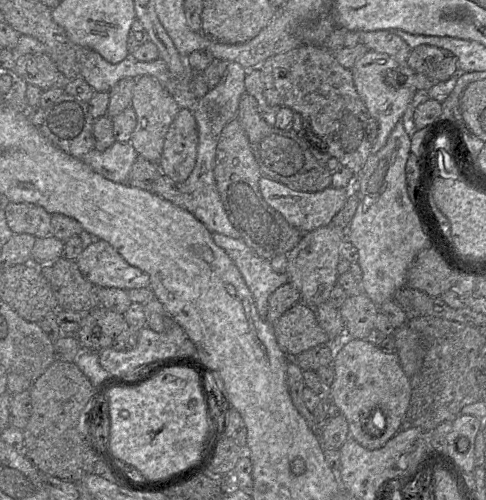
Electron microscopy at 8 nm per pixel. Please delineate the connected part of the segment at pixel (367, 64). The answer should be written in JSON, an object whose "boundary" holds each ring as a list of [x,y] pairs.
{"boundary":[[[368,50],[364,55],[356,60],[352,66],[351,73],[355,89],[368,110],[370,116],[377,122],[377,135],[374,144],[371,147],[371,154],[376,154],[386,144],[387,139],[395,127],[396,123],[401,120],[408,104],[416,92],[414,88],[391,85],[392,82],[399,82],[398,73],[392,74],[388,80],[389,71],[396,69],[399,63],[390,56]]]}

